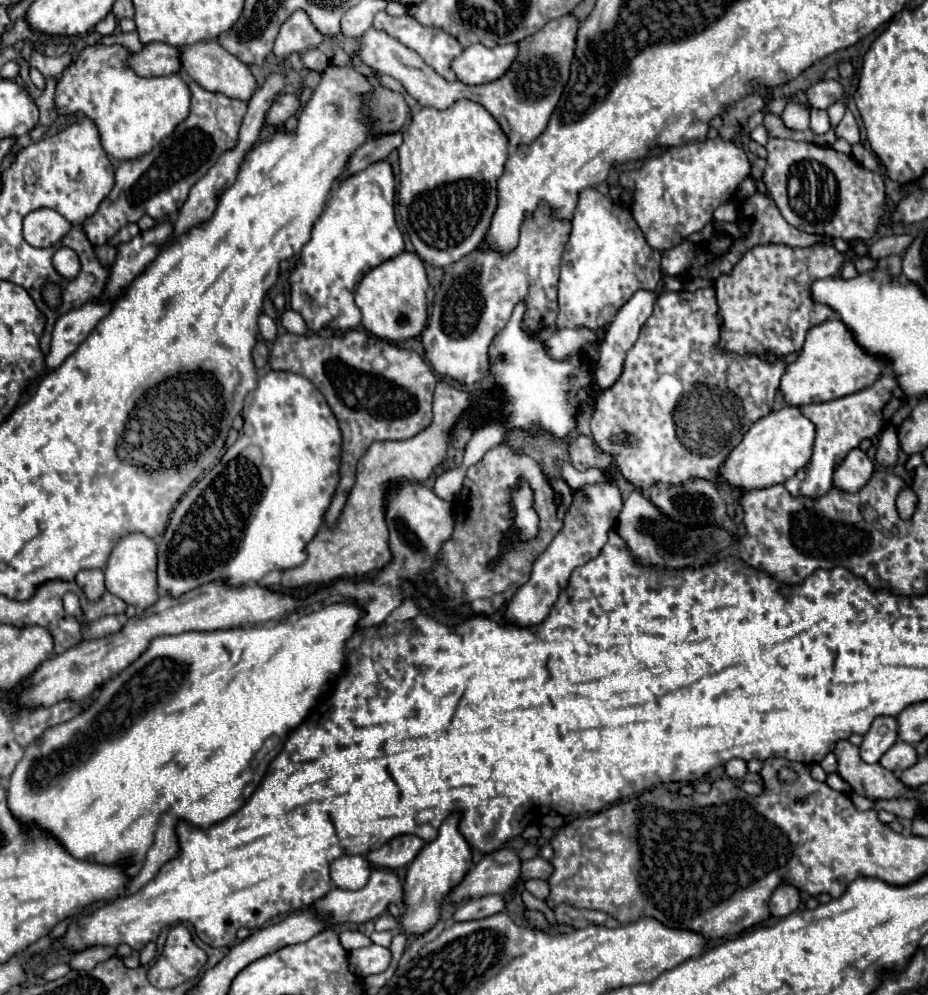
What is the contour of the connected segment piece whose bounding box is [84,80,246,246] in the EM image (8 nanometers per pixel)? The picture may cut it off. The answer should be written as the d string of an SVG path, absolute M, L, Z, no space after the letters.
M190 80L188 86L192 94L188 118L182 120L176 130L148 154L122 162L116 170L116 184L110 196L106 196L96 214L86 220L84 230L94 246L106 244L106 240L110 240L122 226L138 222L146 214L162 222L162 218L180 210L188 198L190 188L216 164L216 160L228 148L236 144L238 128L246 112L246 102L208 92L194 80Z

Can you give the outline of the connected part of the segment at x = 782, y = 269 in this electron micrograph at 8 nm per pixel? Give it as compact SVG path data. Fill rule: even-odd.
M852 242L852 254L856 254L856 258L844 258L844 254L830 244L816 244L810 248L768 244L748 250L730 274L724 274L714 282L718 294L718 318L722 322L718 348L738 356L756 354L762 360L766 360L768 352L778 358L792 352L798 354L806 332L836 316L830 306L814 302L812 282L818 278L840 278L846 262L852 262L860 274L878 266L874 258L868 258L868 244L864 242Z

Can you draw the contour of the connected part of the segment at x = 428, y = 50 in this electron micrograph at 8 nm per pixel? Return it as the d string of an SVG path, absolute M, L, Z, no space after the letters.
M378 12L374 16L374 28L382 28L408 48L416 50L424 62L434 70L440 70L440 76L444 76L448 82L456 80L454 72L450 70L450 62L462 52L462 46L450 34L420 26L408 14L394 18L386 12Z

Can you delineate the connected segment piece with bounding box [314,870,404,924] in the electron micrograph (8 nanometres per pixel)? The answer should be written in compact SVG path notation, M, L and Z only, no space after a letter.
M372 870L370 880L360 890L330 890L322 900L314 902L314 908L320 910L320 914L332 914L330 924L344 924L344 922L368 922L378 918L388 910L390 904L404 906L404 884L392 870Z

